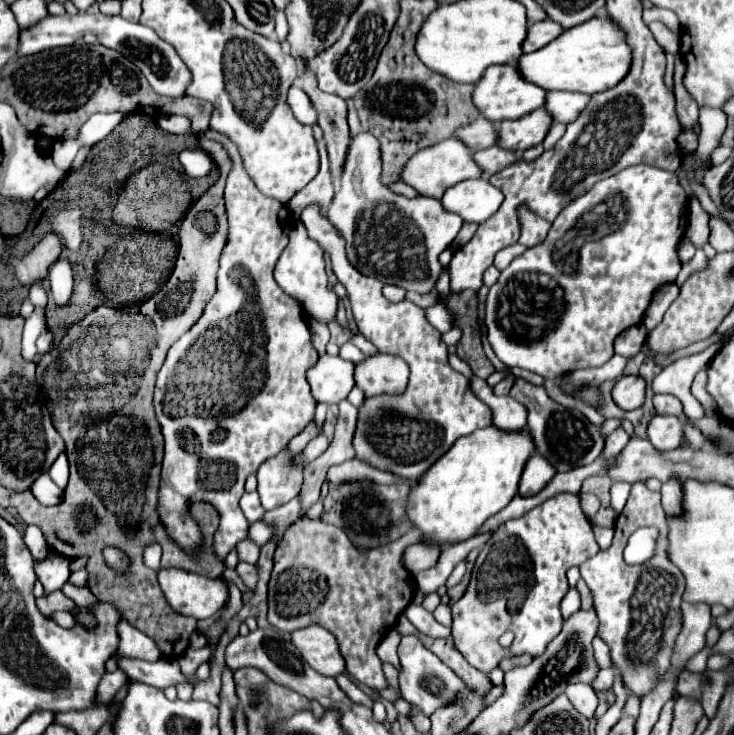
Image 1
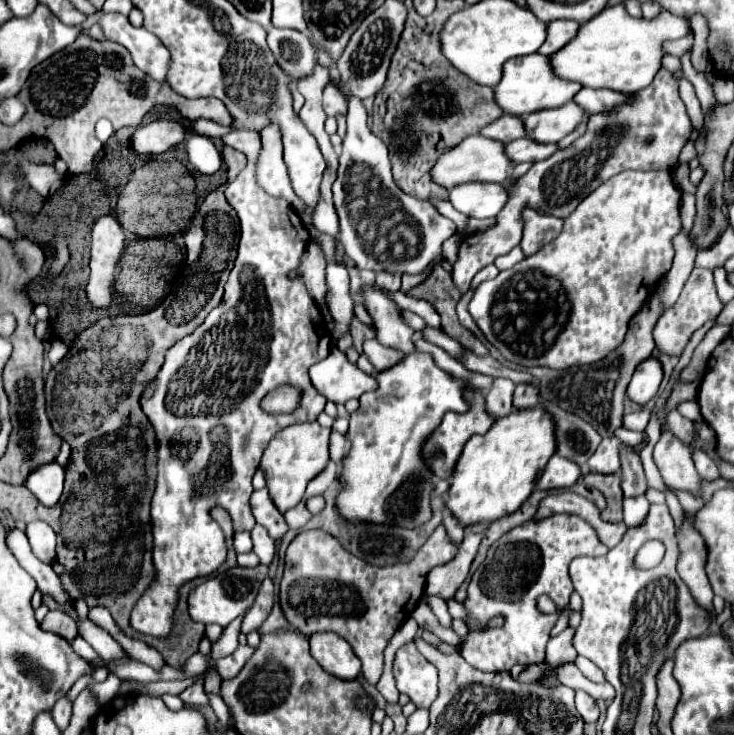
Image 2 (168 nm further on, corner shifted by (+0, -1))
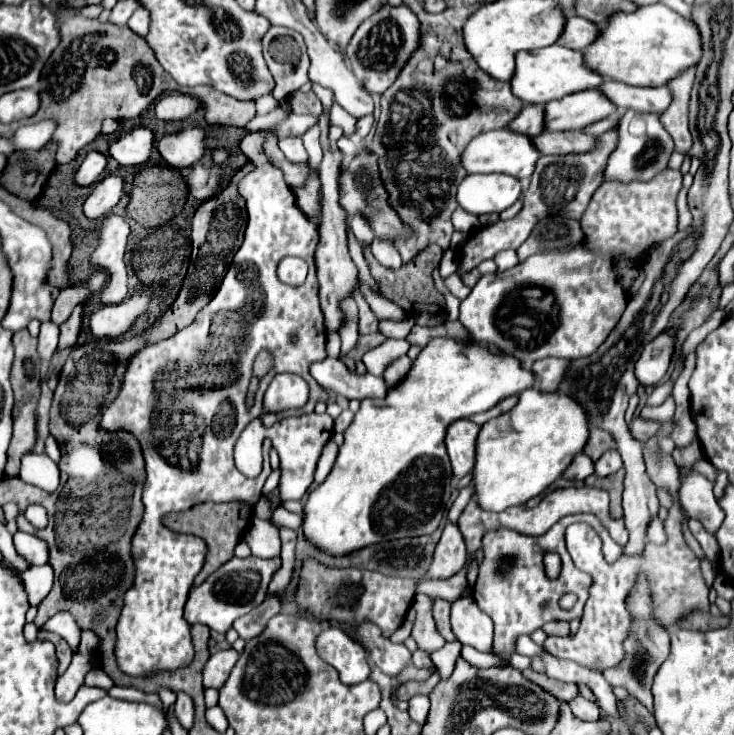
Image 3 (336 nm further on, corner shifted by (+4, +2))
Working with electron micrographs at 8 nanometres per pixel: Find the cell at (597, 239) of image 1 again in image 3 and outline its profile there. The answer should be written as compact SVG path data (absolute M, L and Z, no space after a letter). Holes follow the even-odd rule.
M665 169L657 173L649 181L633 181L633 183L617 183L603 181L601 187L593 193L589 207L581 217L583 241L577 247L565 251L549 251L541 255L531 255L521 261L517 267L511 267L507 273L487 273L477 285L471 289L465 301L461 301L459 321L467 327L471 337L479 343L495 343L503 353L519 359L521 363L533 363L545 357L557 359L577 359L589 357L597 347L609 337L613 327L619 323L625 307L627 295L617 283L617 275L613 271L615 259L633 259L643 261L645 251L653 243L661 243L669 239L677 231L677 193L681 191L683 175L673 169Z

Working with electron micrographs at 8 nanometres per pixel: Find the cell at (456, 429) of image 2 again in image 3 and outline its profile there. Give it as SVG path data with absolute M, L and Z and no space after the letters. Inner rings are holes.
M457 419L447 427L445 447L449 451L449 461L453 467L453 477L461 479L463 475L471 473L475 461L475 439L481 425L469 419Z

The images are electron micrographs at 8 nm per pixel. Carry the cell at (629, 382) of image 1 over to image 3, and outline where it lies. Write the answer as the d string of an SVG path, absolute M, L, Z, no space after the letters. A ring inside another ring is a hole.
M663 333L643 347L643 353L635 363L635 377L639 385L647 387L647 385L661 383L661 379L669 371L673 343L675 343L673 335Z

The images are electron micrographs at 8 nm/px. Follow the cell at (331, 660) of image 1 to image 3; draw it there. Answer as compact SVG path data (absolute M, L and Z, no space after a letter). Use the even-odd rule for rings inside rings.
M325 627L315 641L319 657L335 667L345 685L357 685L369 679L369 659L361 645L357 645L349 635L337 627Z

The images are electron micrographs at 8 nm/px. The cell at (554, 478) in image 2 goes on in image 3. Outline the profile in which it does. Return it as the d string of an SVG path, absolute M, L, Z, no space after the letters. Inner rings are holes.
M575 455L573 463L563 471L565 479L573 479L573 481L583 481L585 477L589 477L593 473L593 461L587 455Z

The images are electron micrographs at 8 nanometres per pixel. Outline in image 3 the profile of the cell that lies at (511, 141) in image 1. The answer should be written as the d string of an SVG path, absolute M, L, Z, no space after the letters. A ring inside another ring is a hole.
M599 89L571 93L545 105L545 131L583 129L615 113L617 107L601 95Z

